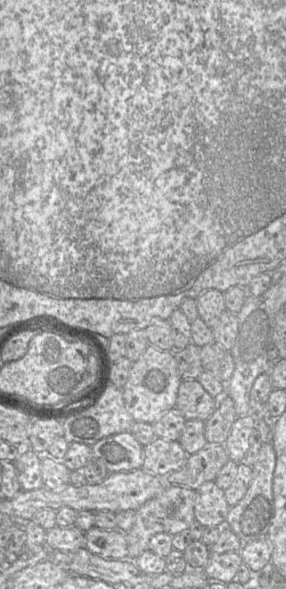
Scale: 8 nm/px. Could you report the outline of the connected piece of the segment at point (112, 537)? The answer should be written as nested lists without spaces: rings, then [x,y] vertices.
[[[93,527],[86,532],[86,548],[101,557],[126,559],[128,546],[126,534],[119,529],[104,530]]]

